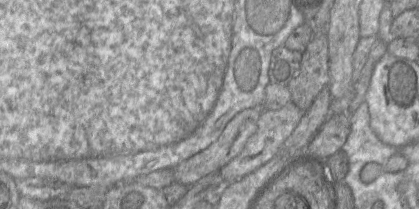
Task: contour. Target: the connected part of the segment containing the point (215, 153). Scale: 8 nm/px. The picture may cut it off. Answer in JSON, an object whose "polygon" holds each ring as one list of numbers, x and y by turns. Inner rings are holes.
{"polygon":[[262,106,239,112,217,141,173,168,175,182,191,187,208,174,218,172,238,156,256,131,263,110]]}

